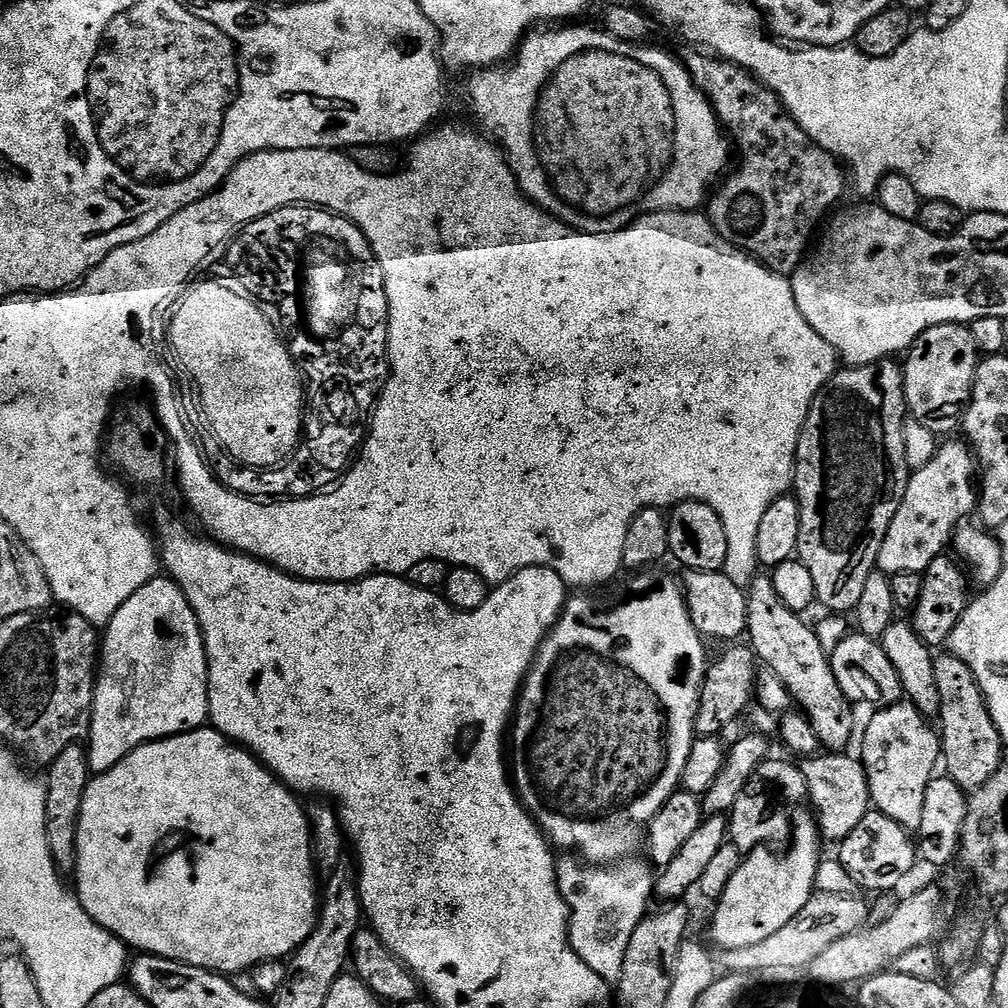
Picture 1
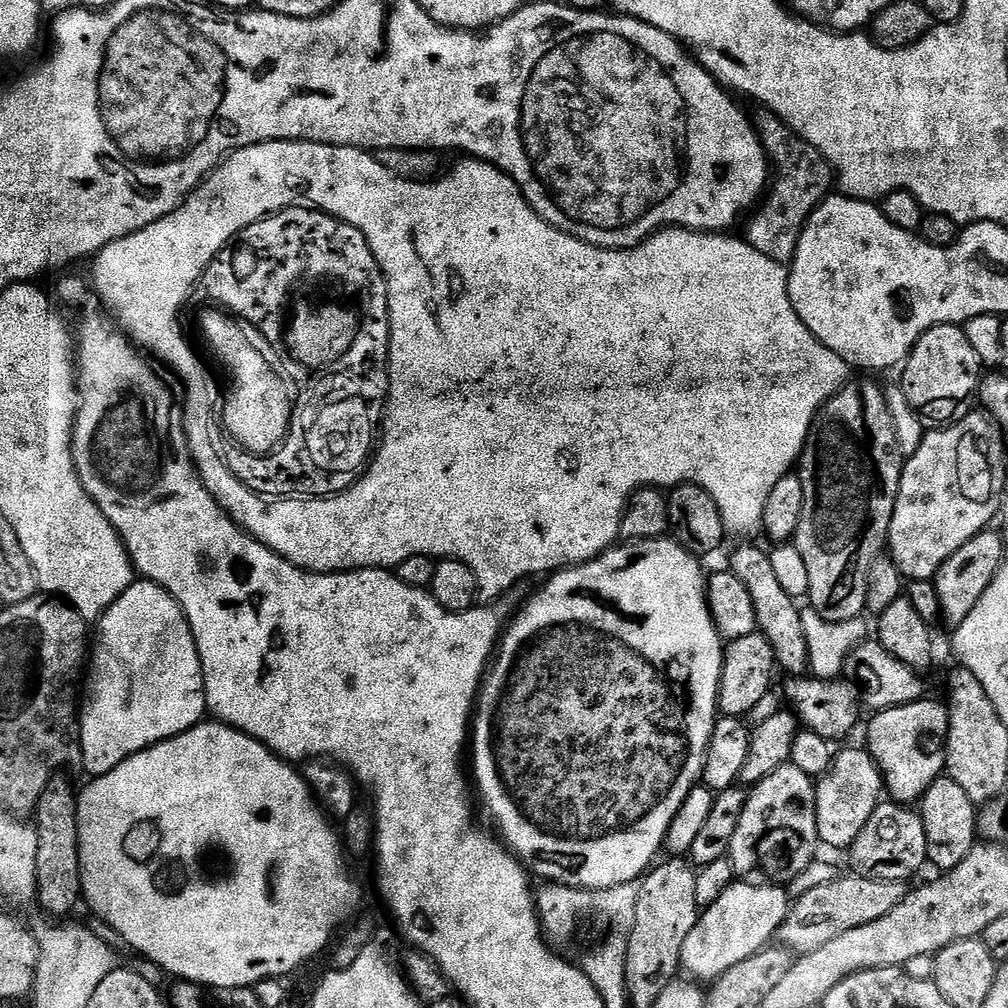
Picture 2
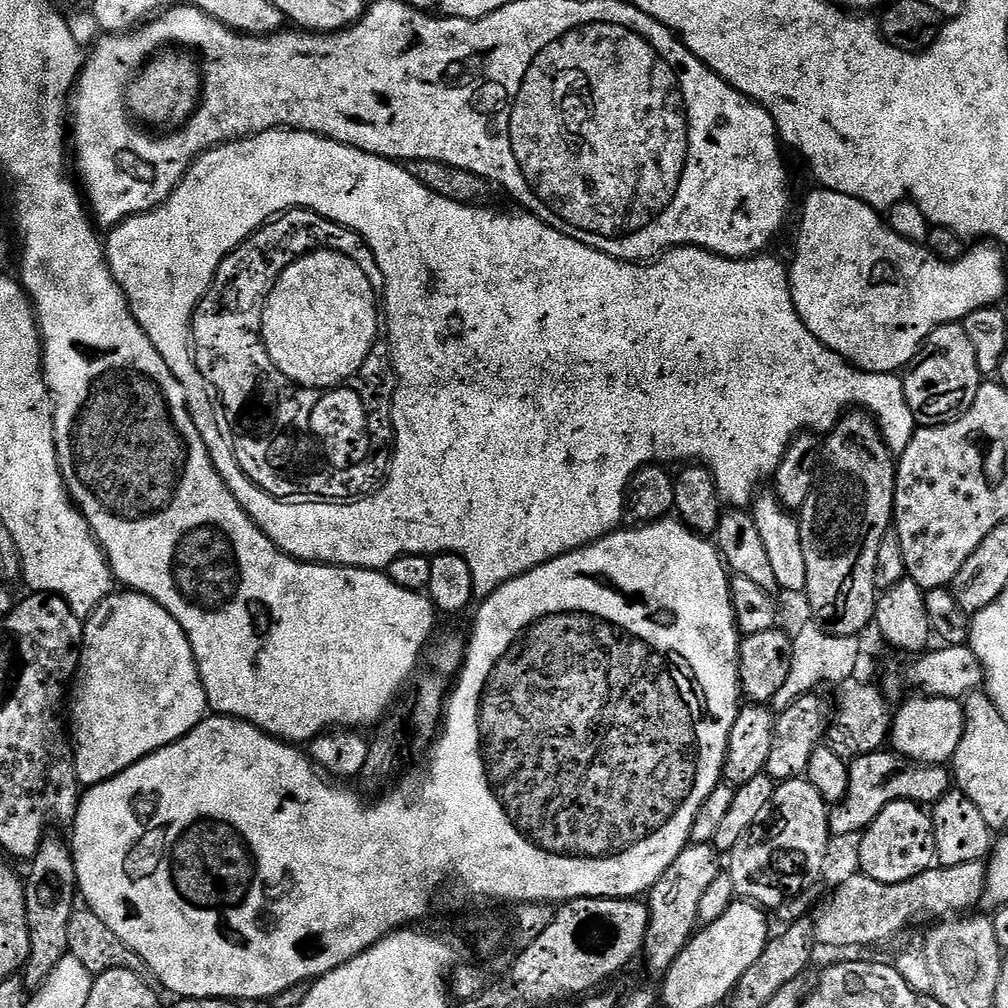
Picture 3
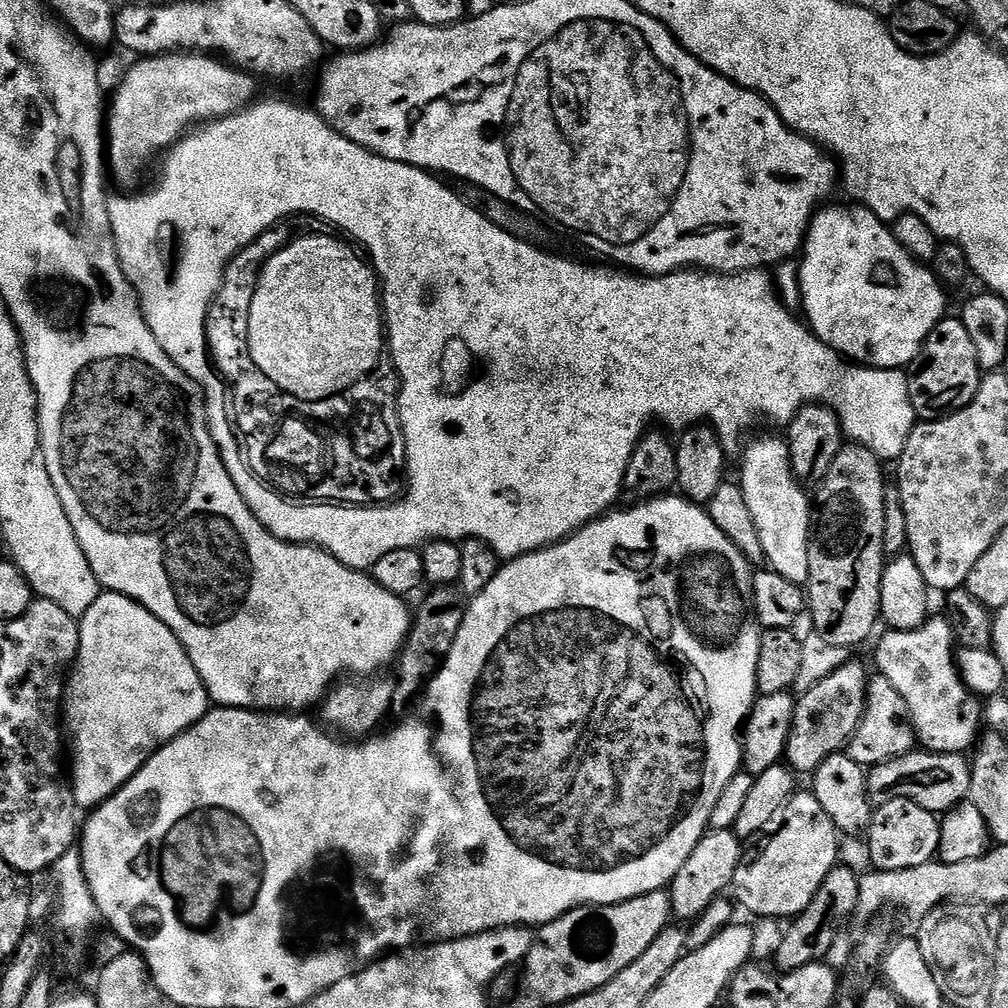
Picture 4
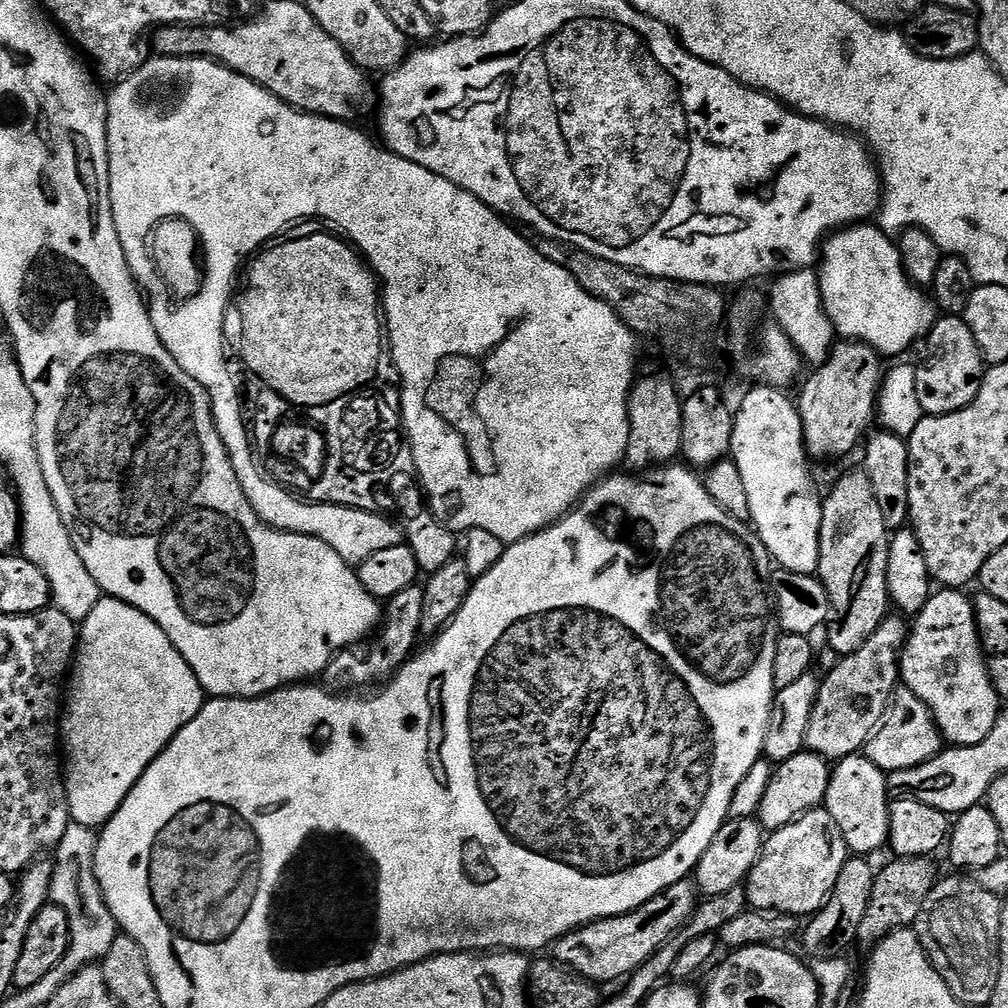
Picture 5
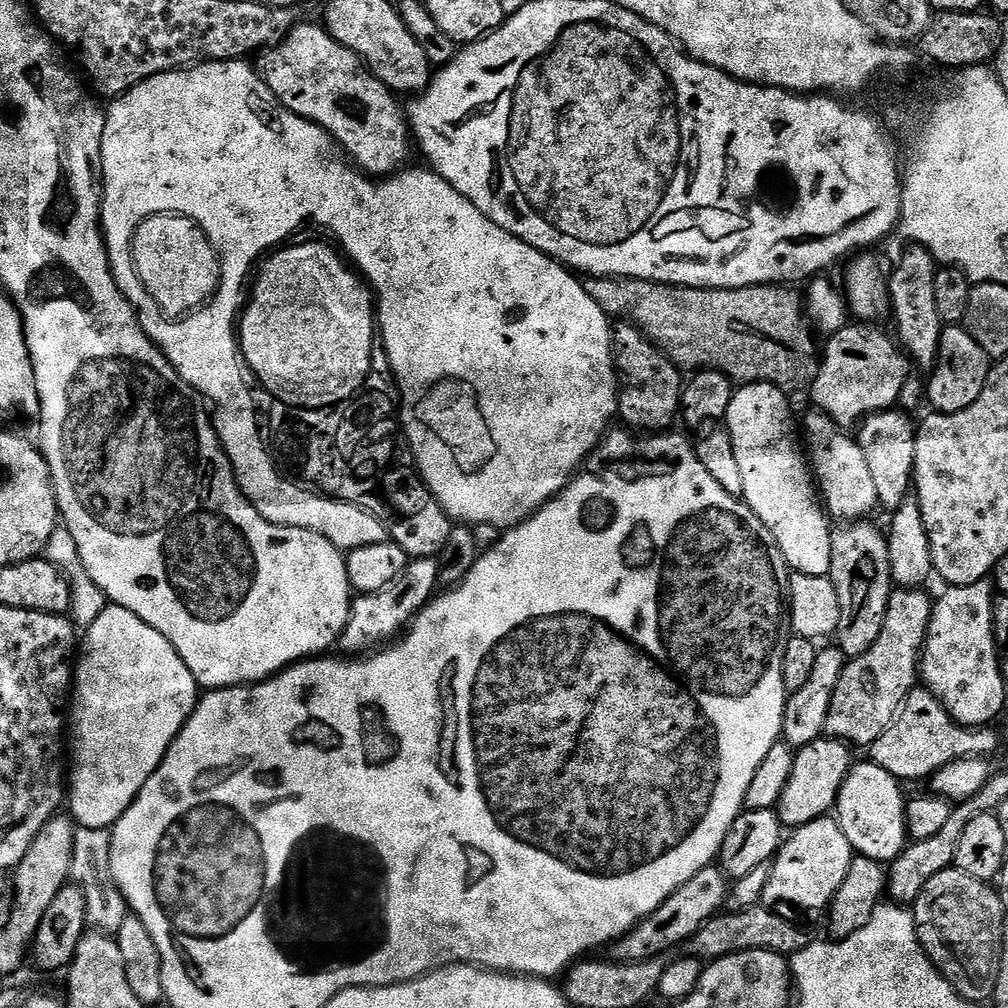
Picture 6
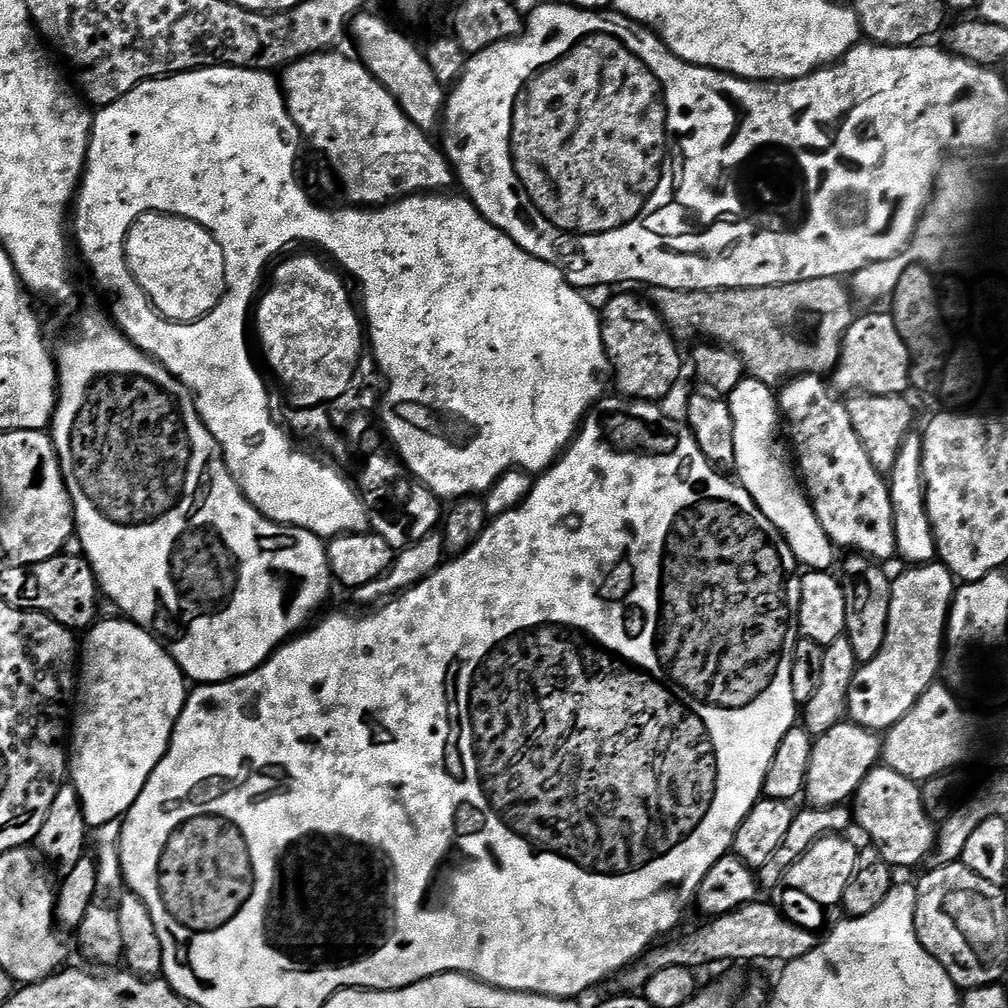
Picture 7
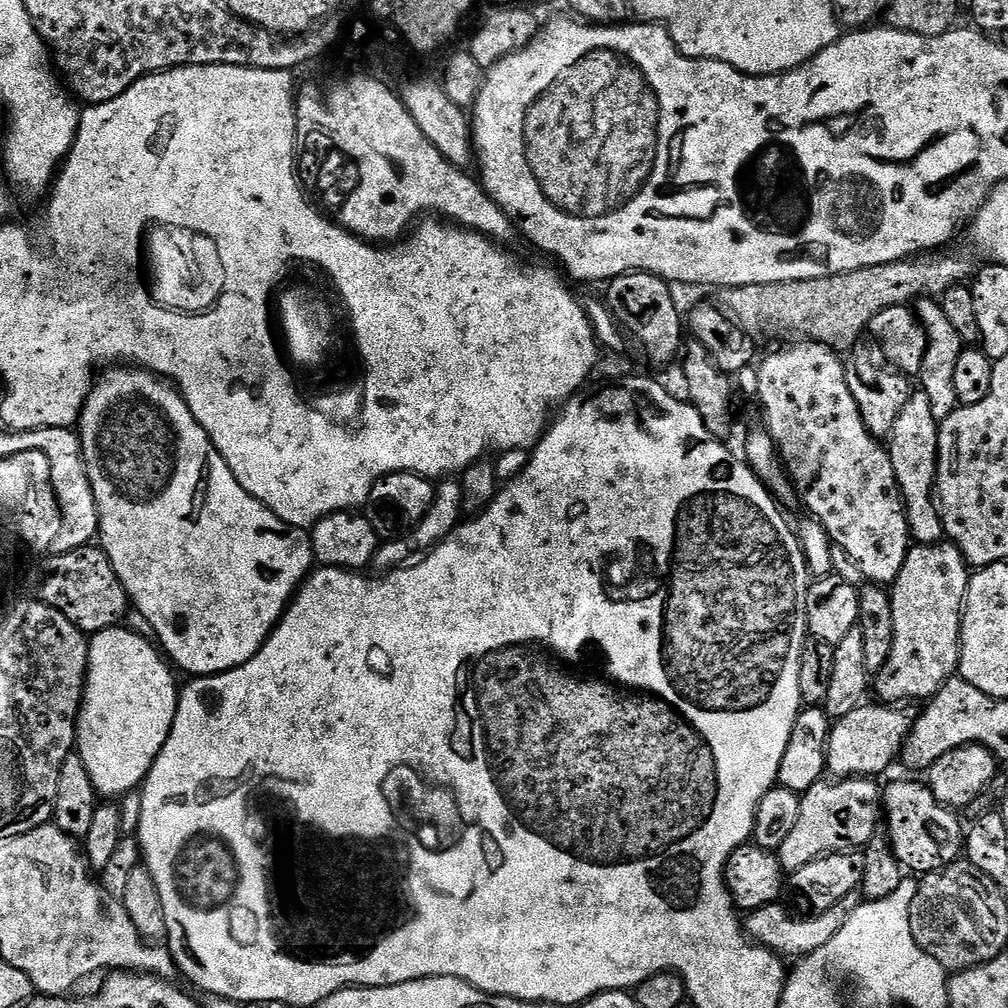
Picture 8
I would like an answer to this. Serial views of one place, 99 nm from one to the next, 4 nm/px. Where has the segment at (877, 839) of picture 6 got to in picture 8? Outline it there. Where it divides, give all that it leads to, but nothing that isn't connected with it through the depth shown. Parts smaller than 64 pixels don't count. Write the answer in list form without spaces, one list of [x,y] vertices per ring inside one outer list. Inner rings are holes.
[[[896,780],[892,785],[887,789],[886,787],[882,792],[882,812],[886,817],[886,824],[888,820],[888,833],[886,833],[887,839],[890,841],[892,846],[892,852],[898,858],[898,862],[900,863],[901,869],[907,870],[908,868],[912,872],[920,872],[919,874],[927,874],[930,872],[938,872],[941,871],[959,861],[962,856],[962,824],[960,828],[960,820],[955,811],[951,808],[947,808],[946,806],[942,806],[938,801],[934,798],[934,794],[931,790],[929,790],[927,783],[920,782],[920,784],[915,784],[912,780]]]

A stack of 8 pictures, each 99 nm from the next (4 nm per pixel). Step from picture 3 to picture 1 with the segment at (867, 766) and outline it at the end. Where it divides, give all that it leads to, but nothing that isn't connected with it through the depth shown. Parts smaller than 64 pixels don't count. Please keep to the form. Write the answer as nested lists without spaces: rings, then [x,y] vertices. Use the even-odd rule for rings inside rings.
[[[828,750],[823,754],[801,759],[798,764],[806,778],[807,799],[812,800],[811,811],[825,841],[844,840],[846,834],[850,834],[850,830],[854,830],[854,826],[858,826],[858,822],[862,822],[862,818],[870,810],[868,779],[863,763],[855,755],[844,755],[848,754],[840,750]]]

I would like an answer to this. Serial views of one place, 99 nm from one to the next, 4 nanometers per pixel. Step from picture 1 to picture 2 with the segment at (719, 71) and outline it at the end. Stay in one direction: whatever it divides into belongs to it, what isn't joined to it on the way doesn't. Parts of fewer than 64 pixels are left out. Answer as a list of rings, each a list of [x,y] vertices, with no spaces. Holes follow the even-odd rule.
[[[771,110],[761,112],[764,113],[758,118],[755,117],[754,123],[768,152],[774,175],[766,196],[768,209],[749,226],[746,239],[750,246],[754,246],[754,250],[766,254],[766,258],[774,258],[774,262],[787,265],[794,258],[804,223],[808,221],[812,211],[823,202],[824,197],[829,195],[834,184],[834,173],[823,154],[804,141],[800,133],[779,120]]]

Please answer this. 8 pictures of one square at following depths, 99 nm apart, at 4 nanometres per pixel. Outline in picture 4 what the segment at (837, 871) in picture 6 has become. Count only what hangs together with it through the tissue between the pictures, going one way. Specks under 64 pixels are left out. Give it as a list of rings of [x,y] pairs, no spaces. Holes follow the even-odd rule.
[[[797,791],[778,810],[770,831],[755,841],[756,848],[744,848],[734,881],[735,903],[756,916],[799,916],[814,902],[814,894],[826,882],[826,874],[837,867],[841,839],[830,814],[822,810],[822,802],[811,791]]]

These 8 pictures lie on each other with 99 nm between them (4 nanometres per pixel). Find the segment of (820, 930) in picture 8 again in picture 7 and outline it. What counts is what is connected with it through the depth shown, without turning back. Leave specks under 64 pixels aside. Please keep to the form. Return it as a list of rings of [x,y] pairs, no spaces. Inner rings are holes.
[[[760,903],[743,904],[730,914],[713,916],[704,922],[708,924],[702,925],[701,928],[696,928],[685,936],[677,935],[667,942],[649,948],[639,960],[635,960],[611,977],[611,991],[616,994],[643,993],[646,982],[650,982],[654,974],[666,970],[666,966],[686,966],[693,970],[701,970],[700,968],[706,967],[707,964],[720,964],[723,960],[787,962],[794,958],[802,958],[802,954],[810,954],[810,950],[816,948],[818,936],[815,936],[810,929],[791,924],[774,905]]]

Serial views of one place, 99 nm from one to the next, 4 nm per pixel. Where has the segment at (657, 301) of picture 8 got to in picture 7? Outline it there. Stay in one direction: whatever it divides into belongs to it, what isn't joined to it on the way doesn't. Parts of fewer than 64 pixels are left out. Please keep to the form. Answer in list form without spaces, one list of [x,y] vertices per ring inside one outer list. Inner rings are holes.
[[[620,290],[617,296],[612,296],[605,302],[600,312],[600,329],[602,342],[608,355],[611,371],[614,373],[614,384],[621,397],[629,400],[663,401],[663,396],[672,392],[672,387],[680,380],[680,352],[676,349],[677,337],[668,329],[664,319],[657,314],[647,299],[631,296],[631,291]]]

